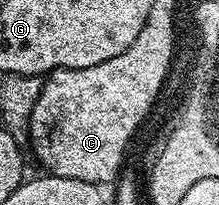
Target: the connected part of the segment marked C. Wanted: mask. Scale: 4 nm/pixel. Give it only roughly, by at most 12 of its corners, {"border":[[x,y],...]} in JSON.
{"border":[[175,16],[53,70],[27,145],[54,178],[117,181],[170,78]]}

